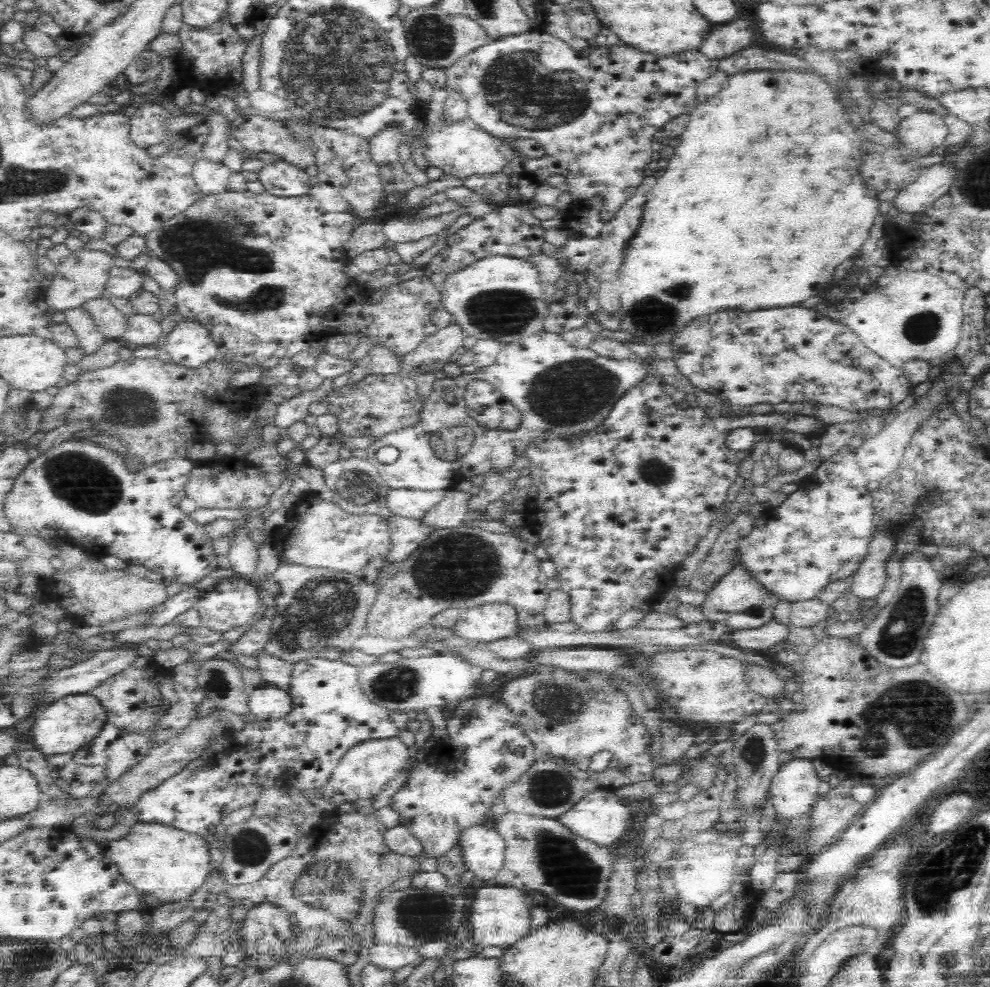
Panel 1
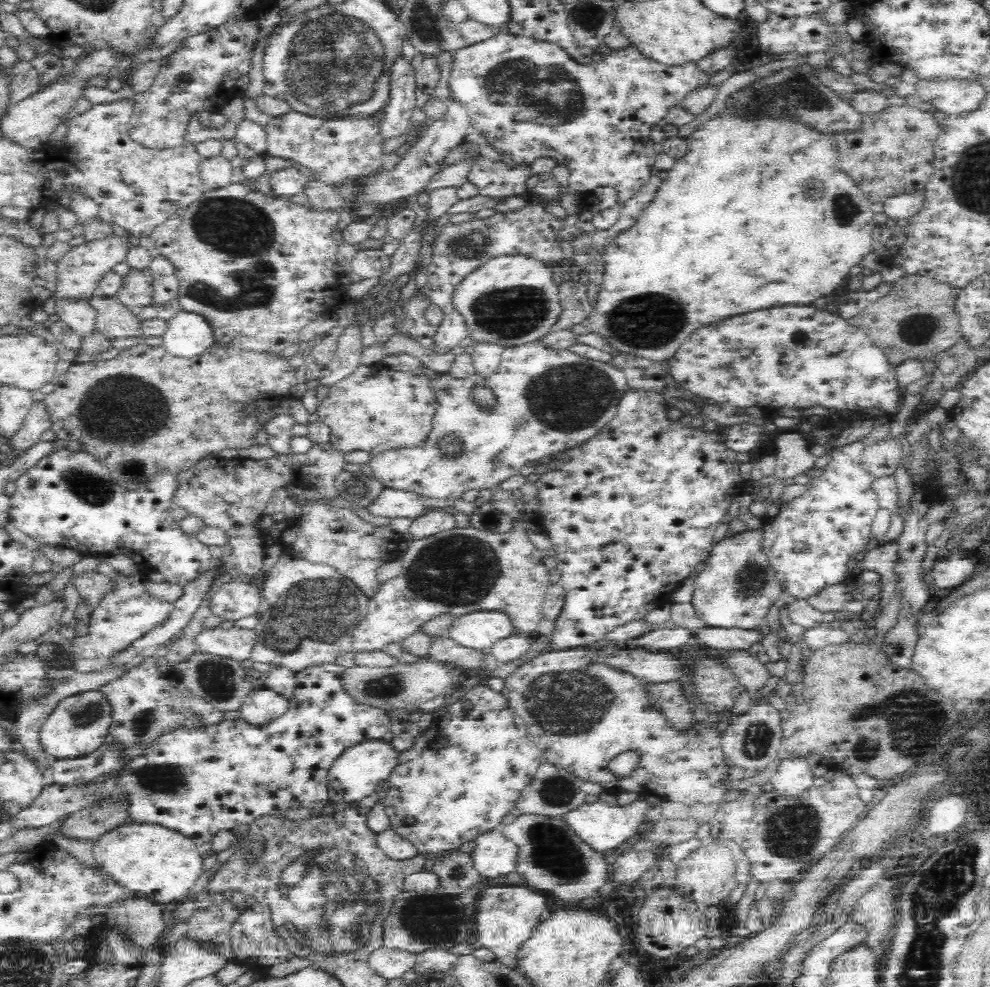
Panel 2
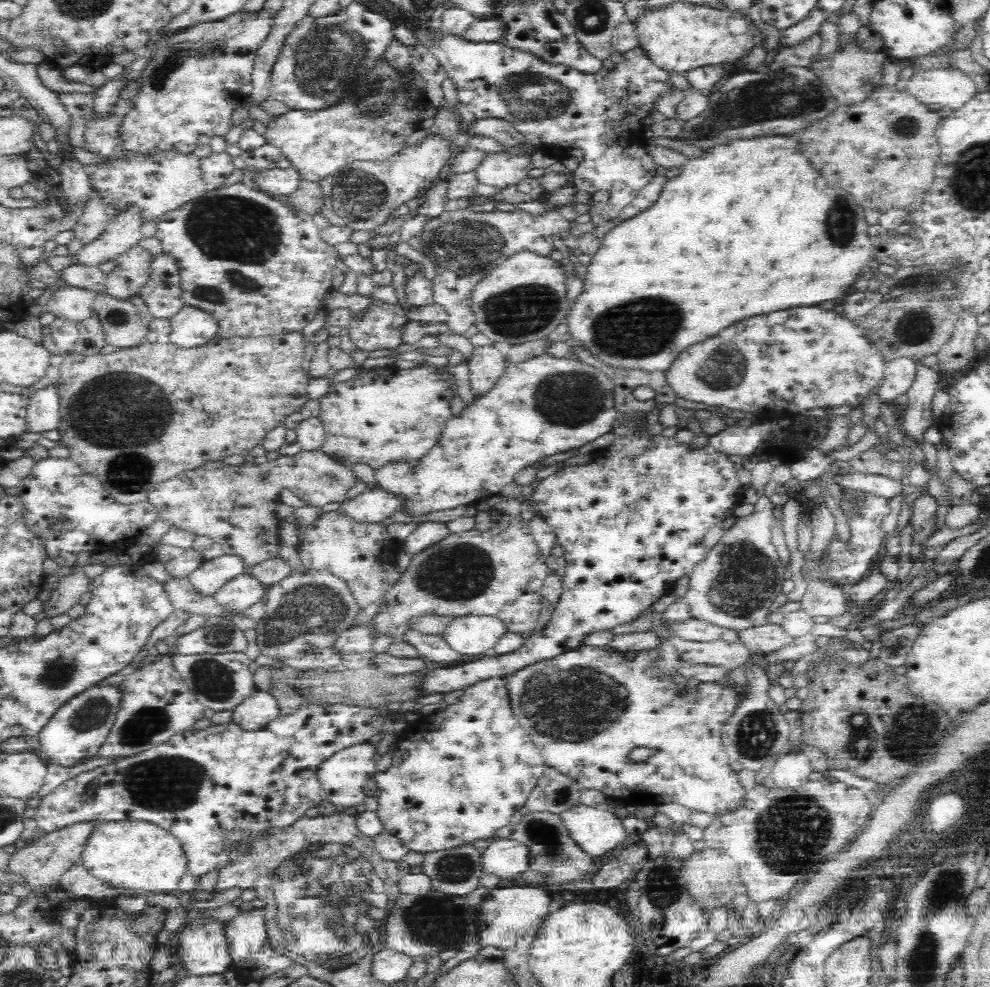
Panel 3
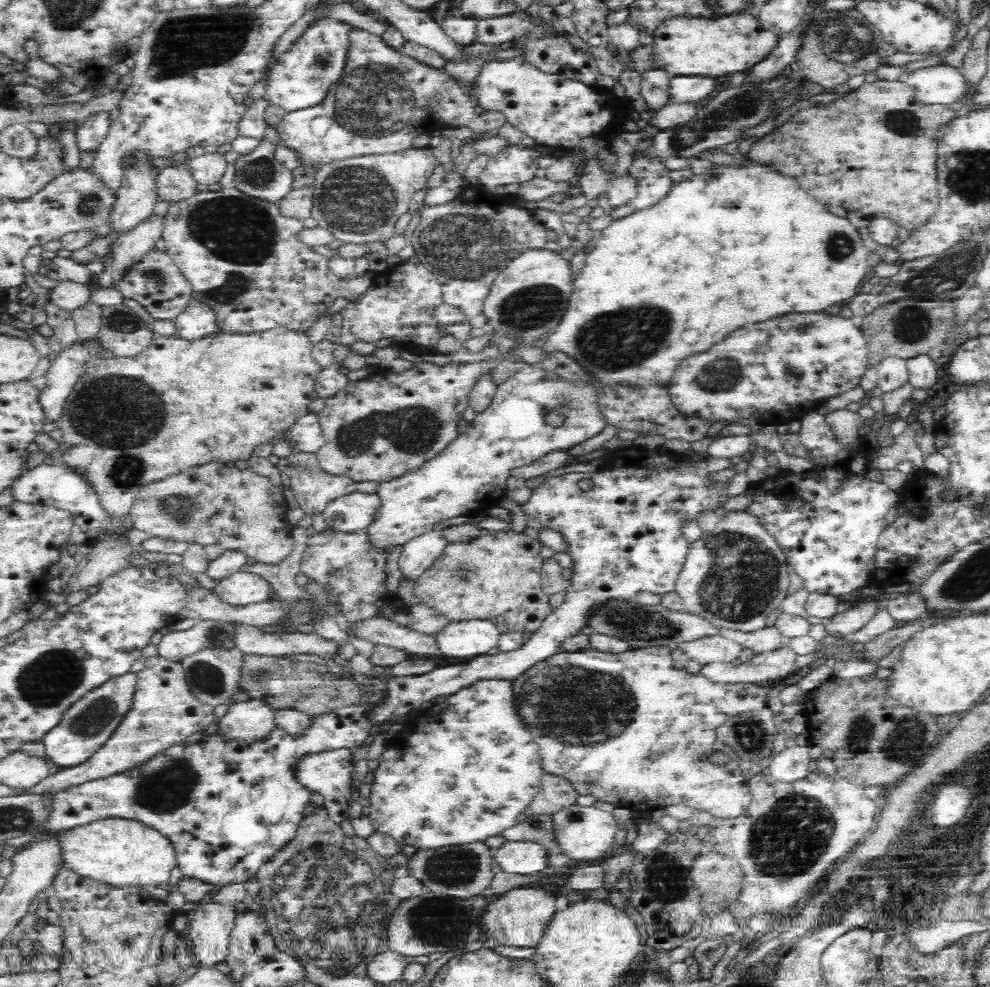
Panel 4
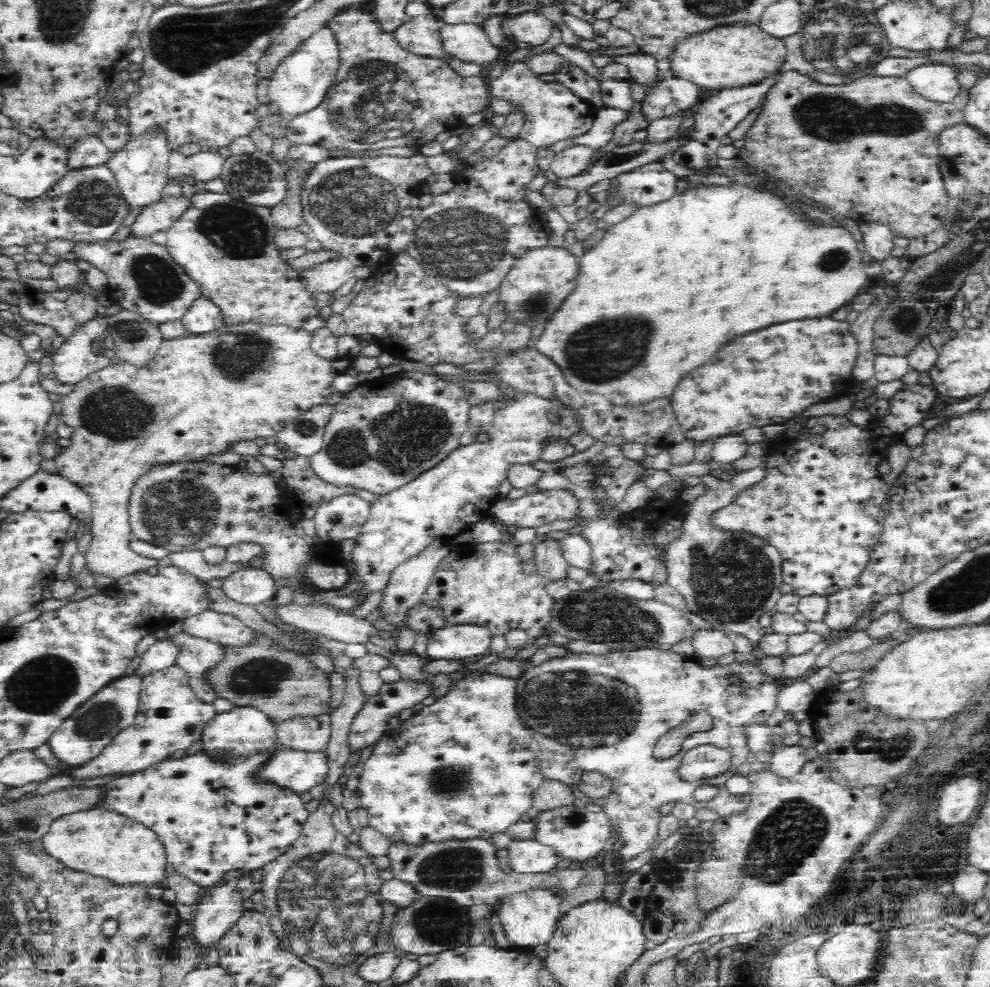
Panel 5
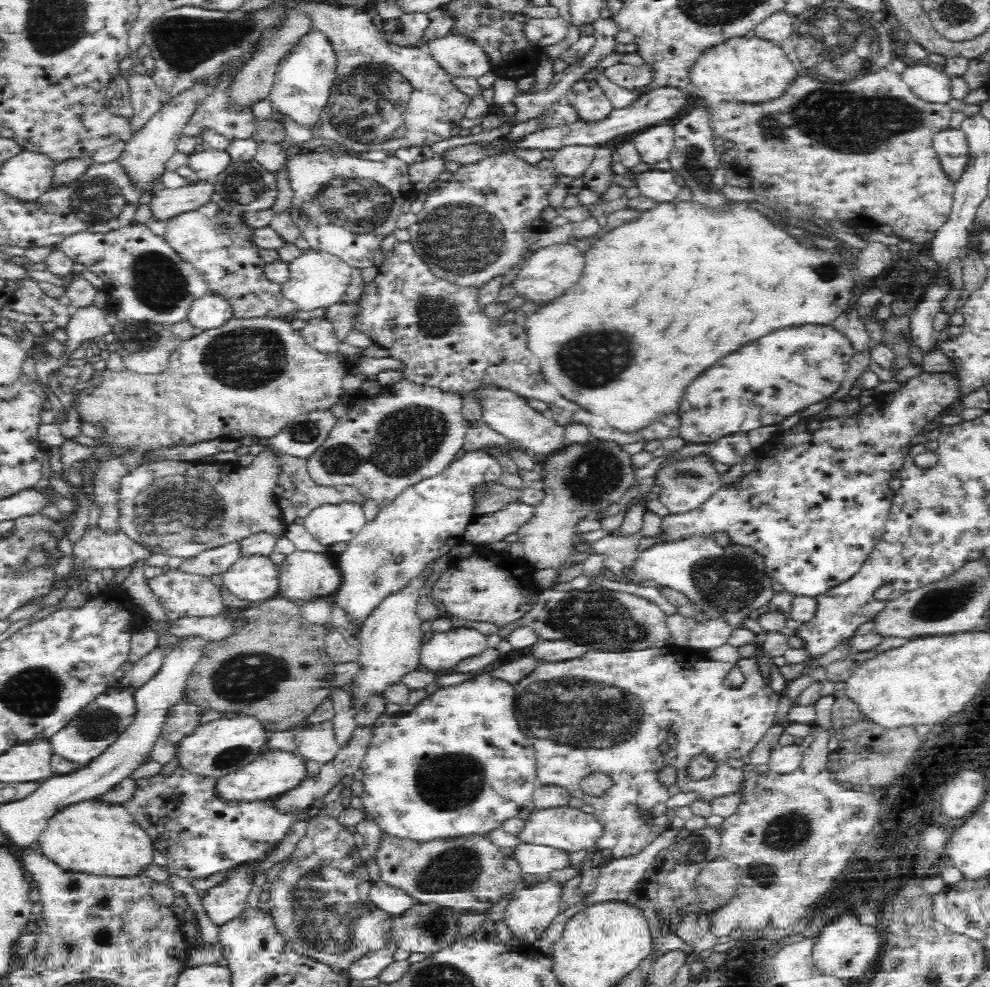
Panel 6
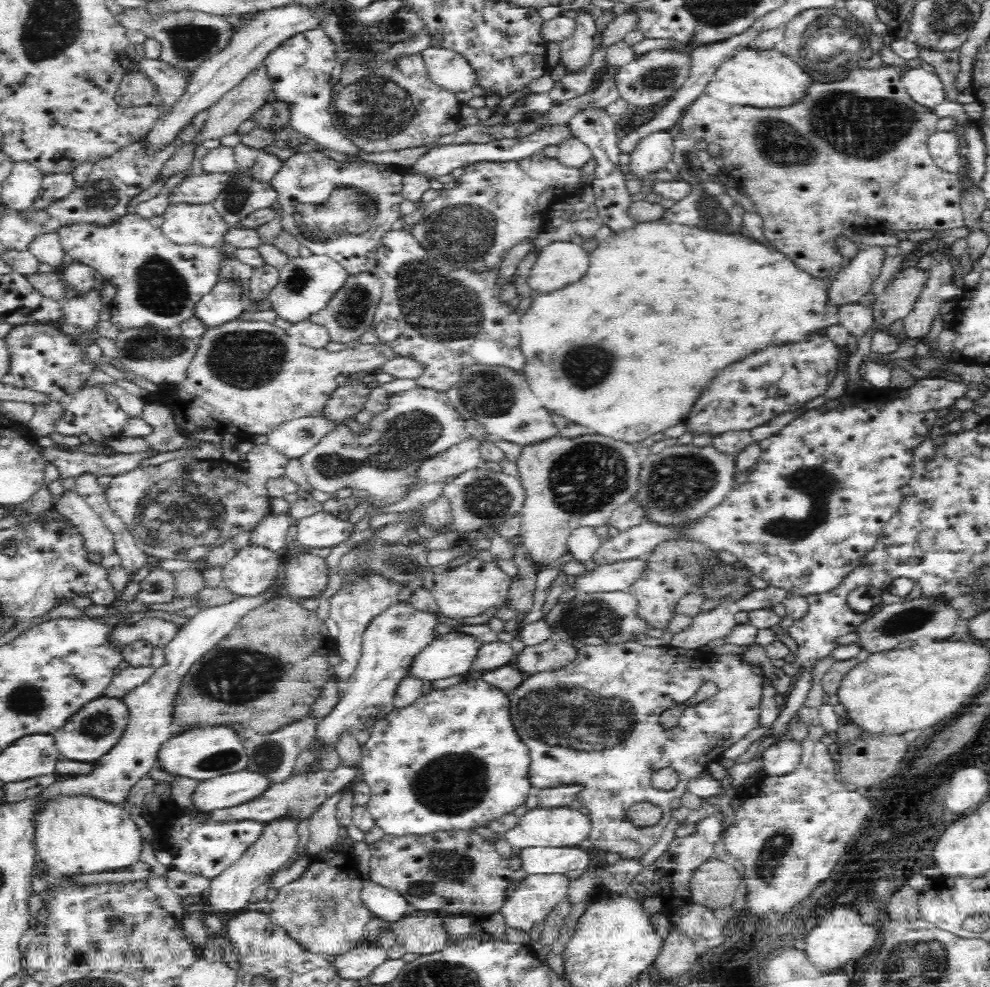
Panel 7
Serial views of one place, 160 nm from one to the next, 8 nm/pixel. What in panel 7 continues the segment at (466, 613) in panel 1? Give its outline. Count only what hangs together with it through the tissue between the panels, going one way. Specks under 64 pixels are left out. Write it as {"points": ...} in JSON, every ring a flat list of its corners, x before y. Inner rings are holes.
{"points":[[450,632,437,636,415,656,409,674,430,682,466,675,482,646,483,643,472,634]]}

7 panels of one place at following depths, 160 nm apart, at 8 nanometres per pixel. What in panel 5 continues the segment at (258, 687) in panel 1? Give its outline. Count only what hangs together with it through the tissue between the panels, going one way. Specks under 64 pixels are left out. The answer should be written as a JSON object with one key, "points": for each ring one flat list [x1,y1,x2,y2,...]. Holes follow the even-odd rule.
{"points":[[234,706,230,712,217,714,216,718,210,720,204,727,200,739,202,751,206,751,208,755,222,757,223,754,228,758,234,758,262,752,277,741,277,734,275,722,264,712,252,706]]}

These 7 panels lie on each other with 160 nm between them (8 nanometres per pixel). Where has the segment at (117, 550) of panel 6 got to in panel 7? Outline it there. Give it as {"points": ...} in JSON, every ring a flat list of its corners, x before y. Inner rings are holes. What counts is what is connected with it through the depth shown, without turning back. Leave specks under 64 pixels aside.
{"points":[[75,489,66,491,52,508,70,520,70,525,81,536,86,552,96,552,104,557,116,556,114,533]]}

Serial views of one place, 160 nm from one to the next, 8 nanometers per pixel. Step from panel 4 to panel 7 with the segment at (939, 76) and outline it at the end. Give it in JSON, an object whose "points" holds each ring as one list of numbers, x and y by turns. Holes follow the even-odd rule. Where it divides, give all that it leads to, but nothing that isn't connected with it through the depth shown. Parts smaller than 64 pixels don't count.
{"points":[[921,67,906,69,901,71,901,82,912,100,927,108,934,108,947,99,944,84,936,72,928,72]]}

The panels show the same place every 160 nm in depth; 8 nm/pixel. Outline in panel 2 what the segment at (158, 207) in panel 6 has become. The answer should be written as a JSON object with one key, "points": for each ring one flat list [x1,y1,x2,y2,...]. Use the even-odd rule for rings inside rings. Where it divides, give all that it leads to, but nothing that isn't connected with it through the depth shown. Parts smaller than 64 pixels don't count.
{"points":[[130,268,130,272,124,276,124,286,118,292,116,300,128,309,138,311,144,306,152,305,152,277,149,269,138,270]]}

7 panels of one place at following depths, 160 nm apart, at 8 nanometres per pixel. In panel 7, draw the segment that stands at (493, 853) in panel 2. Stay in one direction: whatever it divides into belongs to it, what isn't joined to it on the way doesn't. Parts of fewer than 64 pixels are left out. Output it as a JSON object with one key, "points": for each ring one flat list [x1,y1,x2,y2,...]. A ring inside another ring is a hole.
{"points":[[536,846,532,848,524,848,518,855,522,859,521,866,529,875,550,875,550,874,565,874,568,870,578,870,578,868,587,869,589,863,589,854,578,847,542,847]]}

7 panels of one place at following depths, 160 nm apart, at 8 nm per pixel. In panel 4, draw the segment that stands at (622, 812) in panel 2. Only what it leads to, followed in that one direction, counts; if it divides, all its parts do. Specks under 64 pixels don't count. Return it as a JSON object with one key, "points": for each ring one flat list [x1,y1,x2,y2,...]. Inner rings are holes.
{"points":[[574,803,562,808,560,812,555,812,551,817,554,821,554,833,556,833,556,839,558,839,562,851,573,860,603,858,604,854,608,852,608,848,614,844,614,836,619,830,612,811,600,810,594,806,579,806]]}

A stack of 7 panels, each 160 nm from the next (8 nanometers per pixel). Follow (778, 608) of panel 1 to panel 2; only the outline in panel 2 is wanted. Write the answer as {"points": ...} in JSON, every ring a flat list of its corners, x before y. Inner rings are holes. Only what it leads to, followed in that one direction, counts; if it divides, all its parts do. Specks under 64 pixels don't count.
{"points":[[761,529,746,530,746,532,740,532,736,536,726,536,717,543,709,555,708,566,694,580,694,594,691,604,698,617,705,622,707,627,754,630,767,617,771,616,770,608,779,598,782,586,780,581,776,579,776,573,761,552]]}

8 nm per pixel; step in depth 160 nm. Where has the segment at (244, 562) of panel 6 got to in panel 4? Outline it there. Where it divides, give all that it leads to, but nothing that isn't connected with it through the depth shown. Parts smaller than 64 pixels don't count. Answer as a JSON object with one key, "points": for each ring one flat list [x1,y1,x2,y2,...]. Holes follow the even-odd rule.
{"points":[[236,572,223,579,215,588,221,601,231,606,247,606,273,599,270,584,250,572]]}

